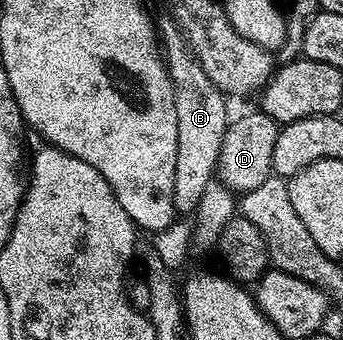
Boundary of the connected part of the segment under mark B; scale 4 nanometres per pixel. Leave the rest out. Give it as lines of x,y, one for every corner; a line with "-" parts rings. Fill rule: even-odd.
165,16
158,22
158,41
164,65
172,81
174,112
178,112
178,152
174,160
174,204
181,215
191,215
202,199
208,181
218,172
220,149
228,130
230,115
225,95
206,76
202,64
192,54
188,41
175,18

